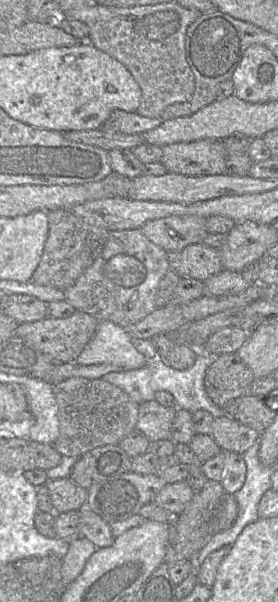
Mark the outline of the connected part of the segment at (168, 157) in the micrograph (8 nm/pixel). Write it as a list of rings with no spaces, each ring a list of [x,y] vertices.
[[[202,139],[162,147],[161,163],[168,172],[187,176],[224,174],[227,150],[223,140]]]

